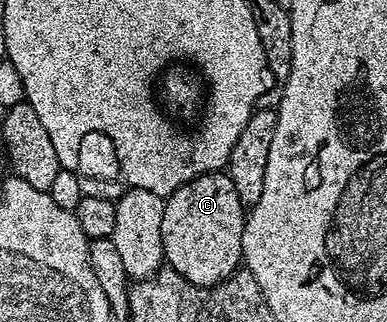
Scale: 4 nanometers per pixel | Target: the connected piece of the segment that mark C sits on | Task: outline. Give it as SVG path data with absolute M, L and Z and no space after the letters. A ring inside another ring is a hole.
M226 171L198 176L193 182L181 186L172 196L166 197L161 218L161 246L164 261L173 270L177 270L181 278L193 282L193 286L212 288L222 280L227 280L241 267L244 219L245 210L241 206L241 198L237 198L237 189L227 177Z

